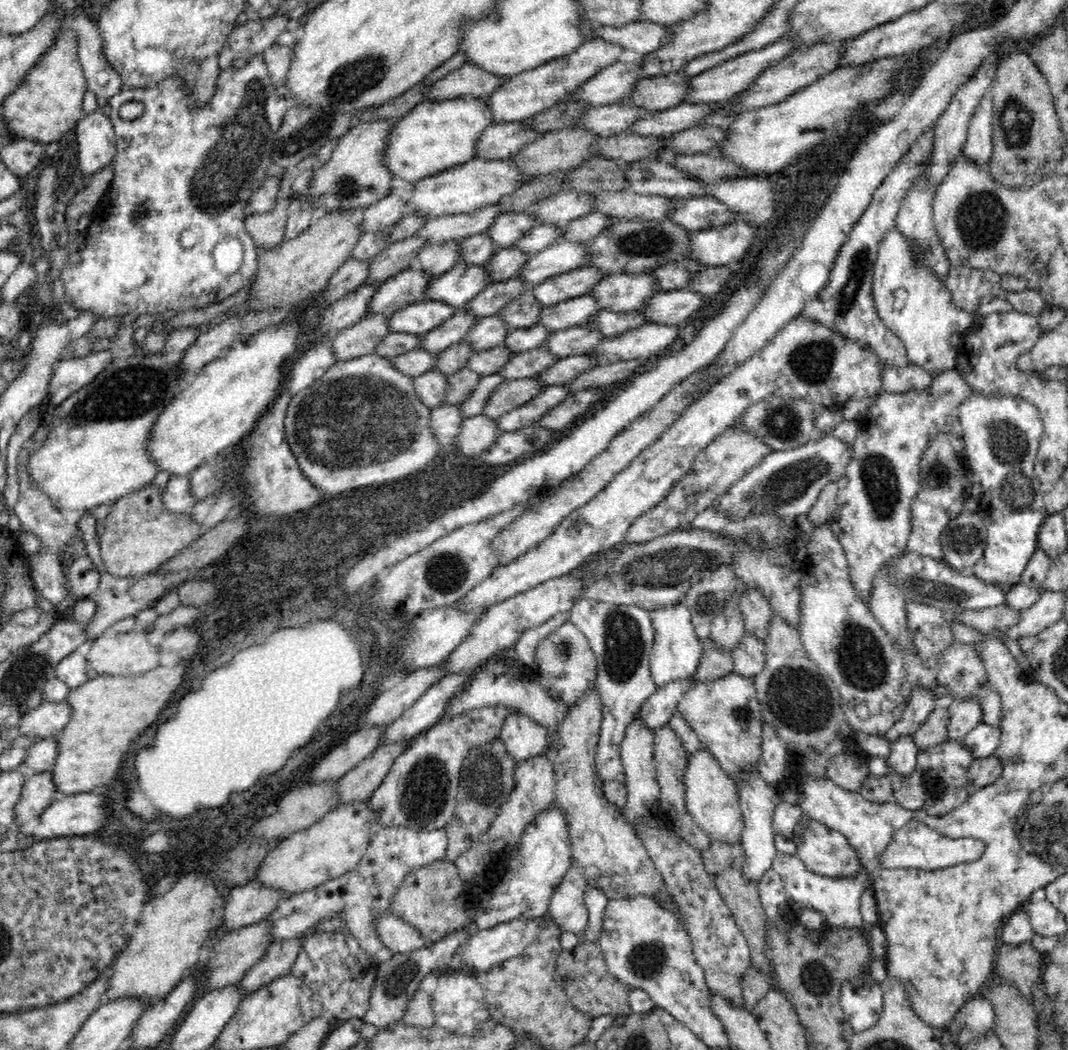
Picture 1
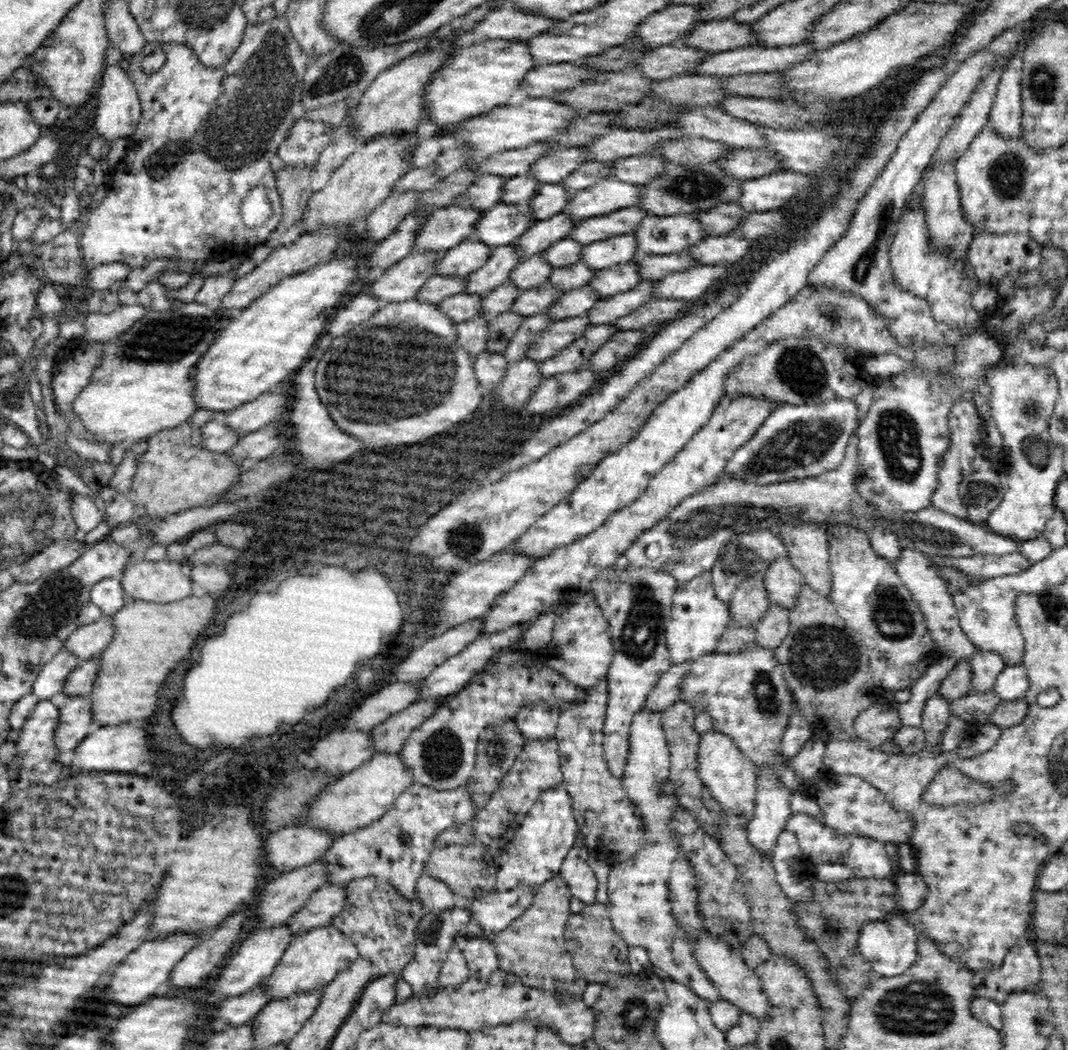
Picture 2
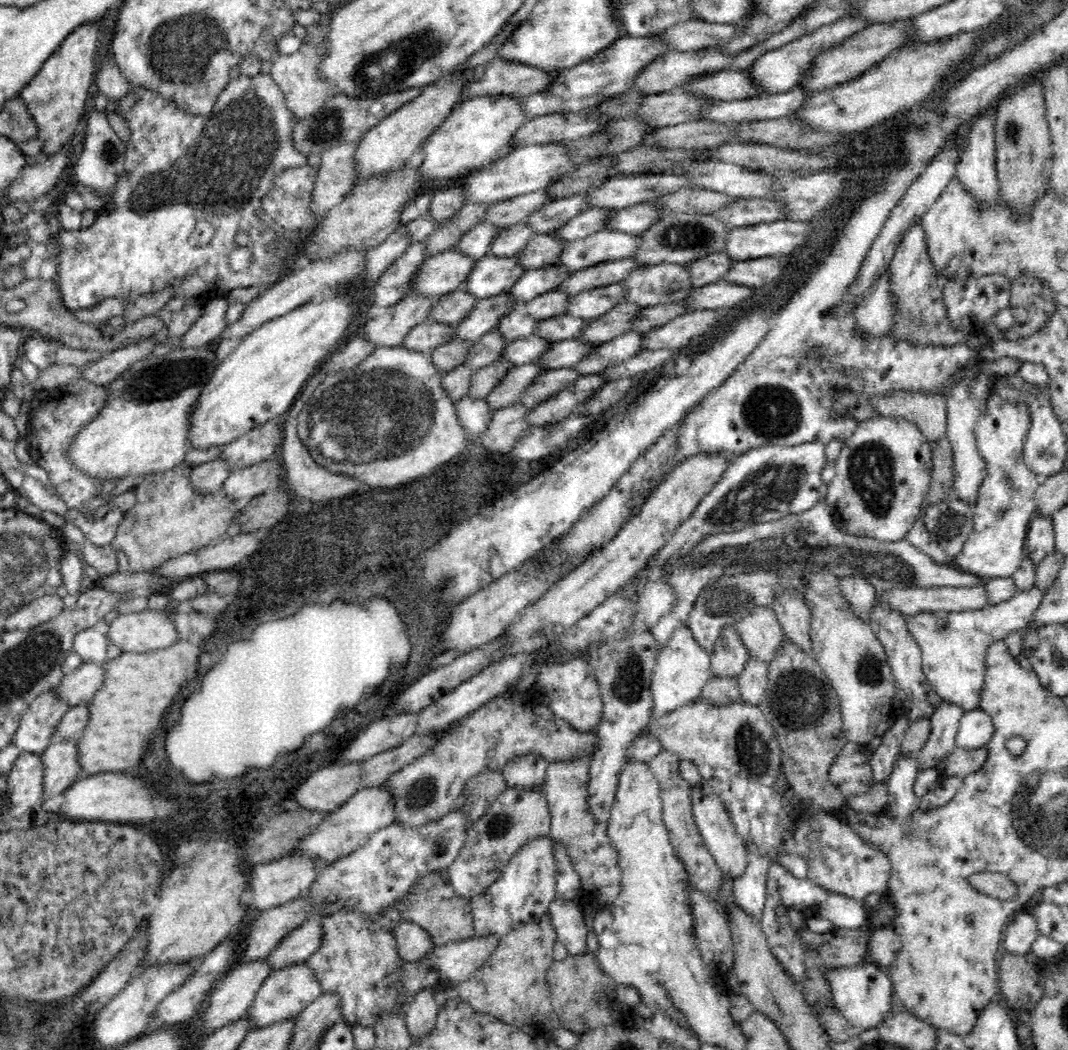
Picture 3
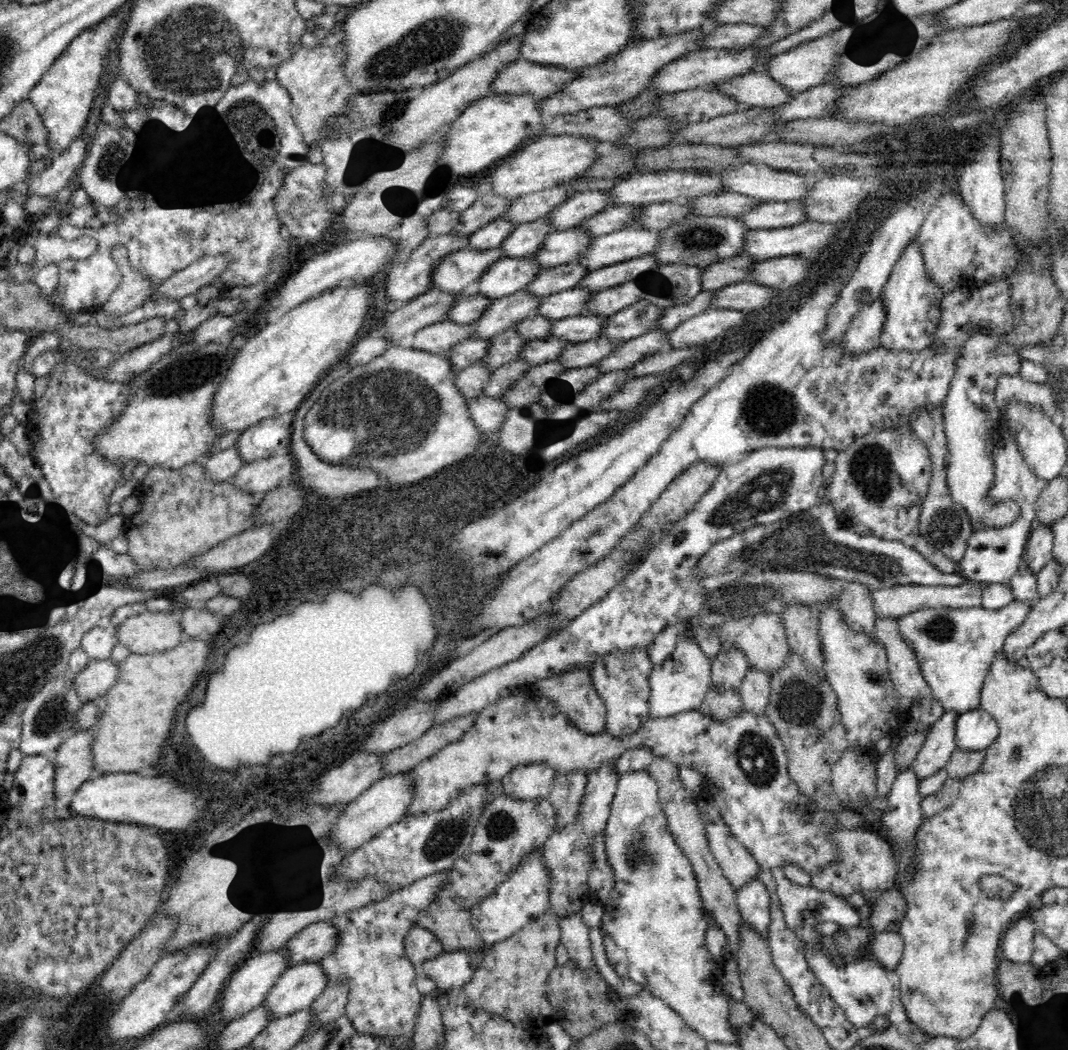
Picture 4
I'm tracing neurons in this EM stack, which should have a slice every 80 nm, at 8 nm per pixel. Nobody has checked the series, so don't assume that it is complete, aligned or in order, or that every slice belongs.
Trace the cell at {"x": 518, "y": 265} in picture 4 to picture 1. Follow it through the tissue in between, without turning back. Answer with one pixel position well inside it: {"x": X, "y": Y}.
{"x": 458, "y": 287}

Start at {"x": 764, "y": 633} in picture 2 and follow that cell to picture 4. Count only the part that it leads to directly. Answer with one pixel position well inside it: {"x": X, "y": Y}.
{"x": 756, "y": 689}

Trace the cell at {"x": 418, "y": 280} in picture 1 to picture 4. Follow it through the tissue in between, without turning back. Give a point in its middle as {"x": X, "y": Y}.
{"x": 456, "y": 271}

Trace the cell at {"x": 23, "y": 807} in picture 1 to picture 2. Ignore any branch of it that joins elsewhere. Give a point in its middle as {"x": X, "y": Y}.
{"x": 76, "y": 724}

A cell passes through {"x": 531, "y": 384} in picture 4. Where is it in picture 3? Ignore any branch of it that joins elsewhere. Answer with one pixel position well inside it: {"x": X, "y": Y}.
{"x": 512, "y": 387}

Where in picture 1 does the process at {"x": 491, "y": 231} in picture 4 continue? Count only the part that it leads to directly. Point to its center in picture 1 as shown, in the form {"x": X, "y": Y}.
{"x": 432, "y": 260}

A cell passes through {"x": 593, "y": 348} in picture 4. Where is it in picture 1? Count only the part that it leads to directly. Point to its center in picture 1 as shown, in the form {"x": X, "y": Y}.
{"x": 526, "y": 364}

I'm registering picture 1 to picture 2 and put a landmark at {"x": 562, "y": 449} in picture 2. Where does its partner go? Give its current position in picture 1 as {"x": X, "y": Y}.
{"x": 537, "y": 495}

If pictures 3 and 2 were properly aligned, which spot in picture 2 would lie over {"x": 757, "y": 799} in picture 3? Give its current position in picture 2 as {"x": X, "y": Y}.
{"x": 775, "y": 755}

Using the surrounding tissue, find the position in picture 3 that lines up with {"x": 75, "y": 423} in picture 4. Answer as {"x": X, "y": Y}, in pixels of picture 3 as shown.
{"x": 75, "y": 423}

